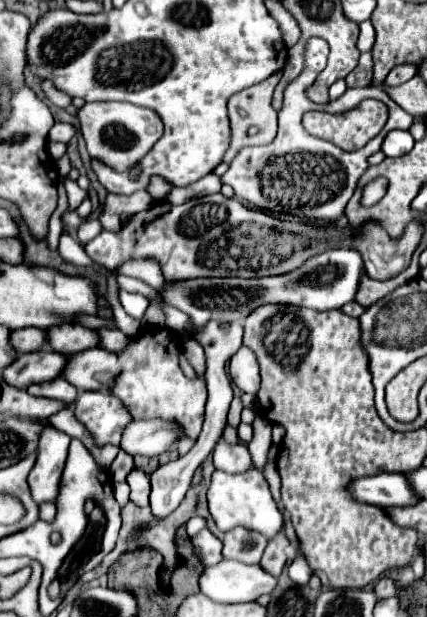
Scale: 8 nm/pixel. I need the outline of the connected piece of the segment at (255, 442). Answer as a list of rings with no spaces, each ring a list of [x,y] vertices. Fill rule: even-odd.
[[[256,415],[254,423],[252,423],[254,435],[252,435],[252,441],[248,443],[248,449],[250,449],[250,455],[254,457],[254,467],[256,469],[262,469],[264,463],[266,463],[266,451],[268,451],[268,447],[272,443],[272,439],[270,439],[272,427],[270,425],[272,423],[262,415]]]

